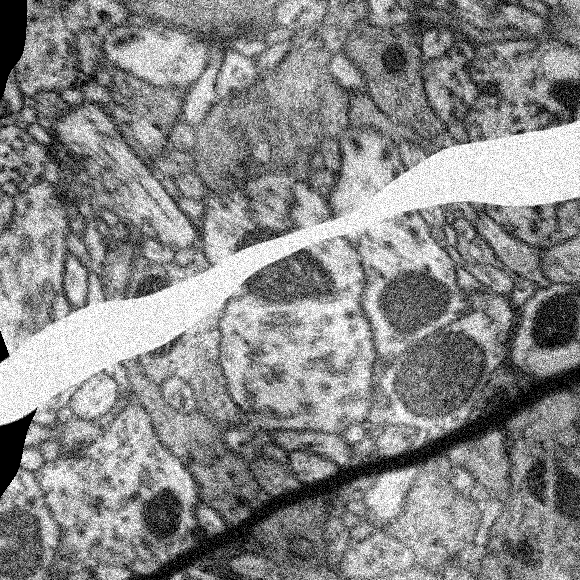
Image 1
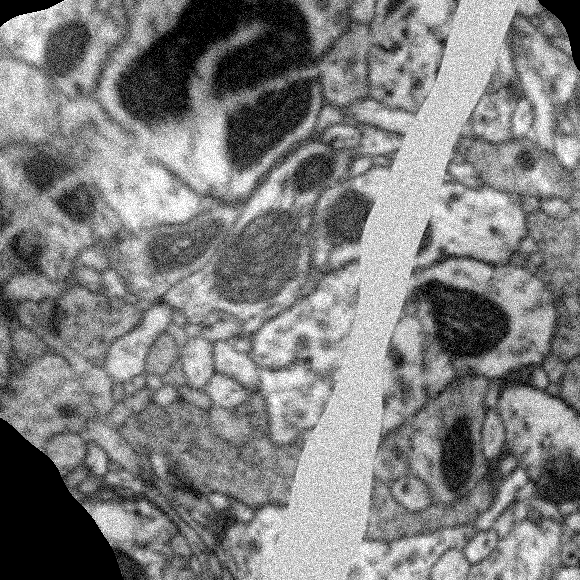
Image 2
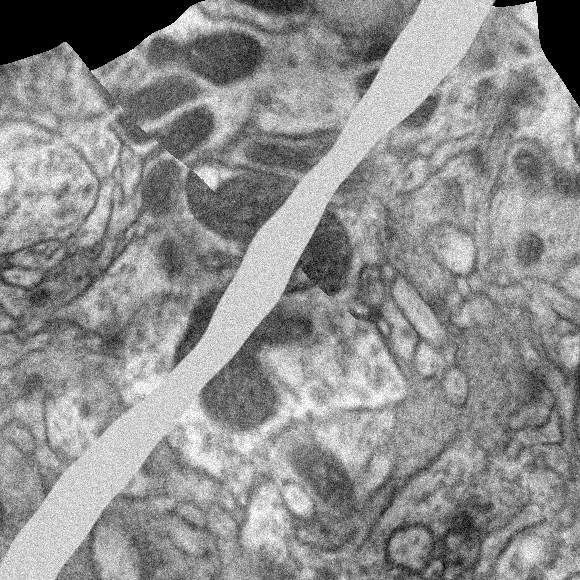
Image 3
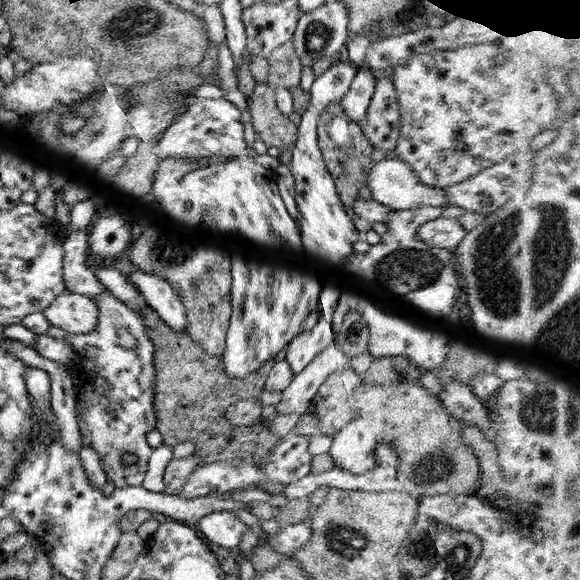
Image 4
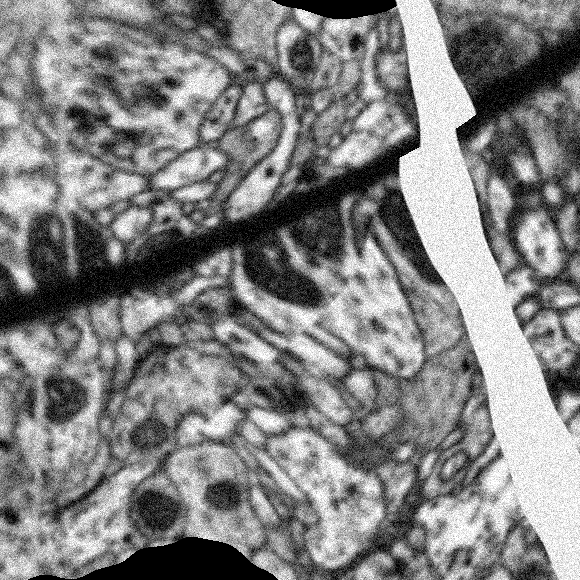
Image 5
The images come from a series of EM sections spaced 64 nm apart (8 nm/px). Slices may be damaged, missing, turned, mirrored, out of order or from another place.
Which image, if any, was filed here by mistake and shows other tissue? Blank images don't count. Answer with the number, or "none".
none

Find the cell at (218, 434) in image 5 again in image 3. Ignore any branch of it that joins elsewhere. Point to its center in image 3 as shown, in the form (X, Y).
(457, 254)

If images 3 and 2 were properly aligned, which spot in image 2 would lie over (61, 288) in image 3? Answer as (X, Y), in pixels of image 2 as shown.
(505, 165)

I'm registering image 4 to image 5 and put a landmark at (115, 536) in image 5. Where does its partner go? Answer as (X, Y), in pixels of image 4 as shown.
(496, 575)

